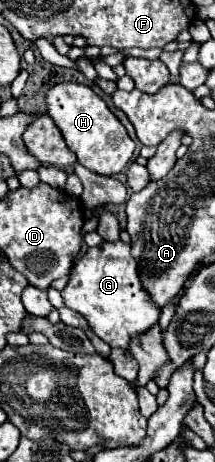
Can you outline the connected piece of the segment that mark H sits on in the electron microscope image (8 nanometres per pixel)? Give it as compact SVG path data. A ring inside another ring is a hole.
M69 81L59 83L47 91L45 97L47 115L61 129L69 149L77 155L77 161L97 175L115 175L127 167L133 157L135 143L127 135L121 121L111 113L107 103L87 85Z

